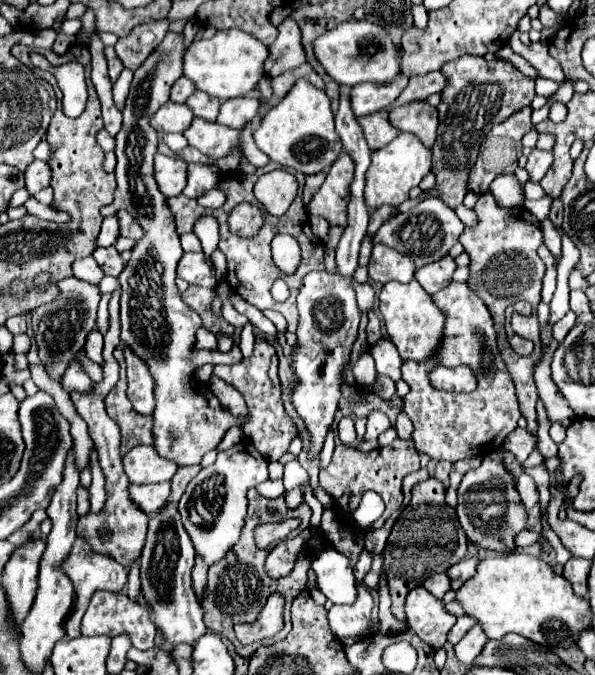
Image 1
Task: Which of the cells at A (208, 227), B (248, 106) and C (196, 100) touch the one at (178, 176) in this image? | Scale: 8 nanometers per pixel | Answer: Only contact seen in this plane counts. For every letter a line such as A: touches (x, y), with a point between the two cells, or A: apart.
A: apart
B: apart
C: apart

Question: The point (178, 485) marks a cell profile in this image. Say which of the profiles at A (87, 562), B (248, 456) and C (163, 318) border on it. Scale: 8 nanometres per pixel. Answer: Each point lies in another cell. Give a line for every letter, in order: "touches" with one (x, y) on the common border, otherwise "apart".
A: apart
B: touches (187, 485)
C: touches (188, 465)

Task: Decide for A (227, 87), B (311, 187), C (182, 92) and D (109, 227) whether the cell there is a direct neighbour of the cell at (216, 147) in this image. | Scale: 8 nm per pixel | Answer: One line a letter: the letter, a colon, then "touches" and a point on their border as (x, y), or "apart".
A: apart
B: apart
C: apart
D: apart

